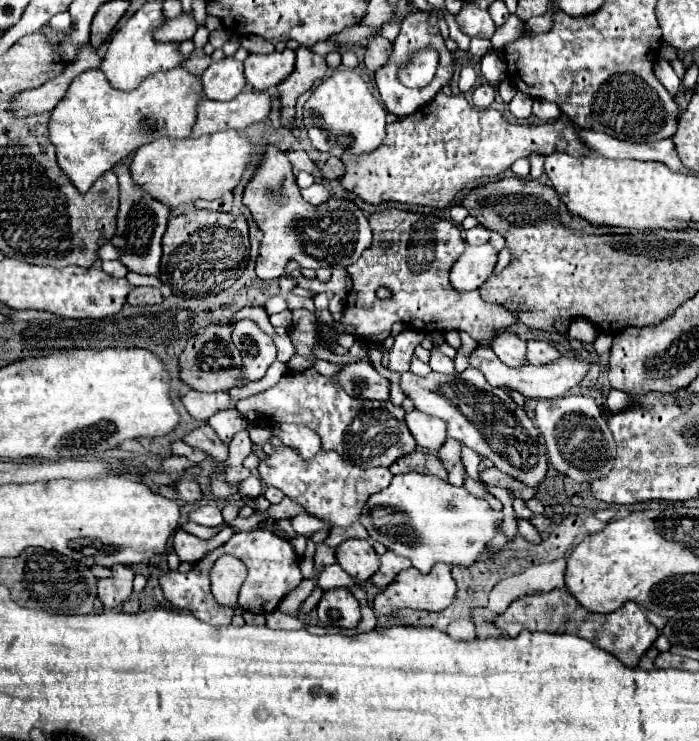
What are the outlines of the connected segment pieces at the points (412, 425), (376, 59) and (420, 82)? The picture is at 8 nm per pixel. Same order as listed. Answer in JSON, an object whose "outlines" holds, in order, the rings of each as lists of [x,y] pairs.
{"outlines":[[[[413,410],[413,412],[405,414],[405,422],[407,422],[413,438],[417,440],[417,446],[421,446],[421,448],[437,452],[443,446],[443,442],[447,440],[447,426],[435,416]]],[[[375,34],[369,38],[367,42],[367,52],[365,52],[365,66],[367,70],[375,72],[377,68],[381,68],[383,64],[387,64],[389,56],[391,56],[391,42],[385,40],[383,36]]],[[[427,48],[411,54],[409,58],[411,60],[407,60],[397,74],[399,82],[403,82],[407,88],[427,86],[436,73],[439,61],[437,51],[433,48]]]]}

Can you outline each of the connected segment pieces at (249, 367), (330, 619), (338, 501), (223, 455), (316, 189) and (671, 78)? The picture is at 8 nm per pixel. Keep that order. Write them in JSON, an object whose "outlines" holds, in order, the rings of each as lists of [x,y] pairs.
{"outlines":[[[[239,320],[233,330],[233,344],[243,356],[241,376],[245,382],[261,380],[275,362],[275,344],[255,322]]],[[[347,588],[323,590],[323,596],[317,604],[317,614],[323,626],[355,628],[361,620],[359,602]]],[[[275,446],[273,452],[259,462],[259,476],[267,486],[277,486],[293,502],[307,508],[309,516],[329,522],[331,526],[351,526],[359,520],[369,496],[387,488],[393,480],[389,468],[359,468],[345,462],[337,452],[321,450],[311,460],[303,460],[287,446]]],[[[201,426],[201,428],[195,428],[193,432],[185,434],[183,436],[183,442],[193,446],[193,448],[199,448],[211,456],[215,456],[217,460],[225,462],[227,460],[227,446],[219,440],[219,436],[215,434],[215,430],[211,426]]],[[[315,182],[313,186],[301,190],[301,196],[303,196],[305,200],[315,200],[315,204],[319,206],[319,204],[323,204],[323,202],[327,202],[327,200],[331,198],[331,192],[329,192],[321,182]]],[[[659,58],[659,60],[655,60],[655,76],[659,78],[659,82],[667,88],[667,92],[669,94],[677,94],[677,88],[679,88],[679,84],[681,84],[681,80],[679,80],[679,76],[673,72],[673,68],[671,68],[671,64],[667,62],[667,60],[663,60],[663,58]]]]}

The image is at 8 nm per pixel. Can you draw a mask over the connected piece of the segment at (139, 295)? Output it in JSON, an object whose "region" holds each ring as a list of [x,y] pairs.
{"region":[[[139,286],[139,288],[133,288],[127,296],[127,302],[131,306],[147,306],[147,304],[161,304],[163,296],[159,292],[159,288],[153,288],[153,286]]]}

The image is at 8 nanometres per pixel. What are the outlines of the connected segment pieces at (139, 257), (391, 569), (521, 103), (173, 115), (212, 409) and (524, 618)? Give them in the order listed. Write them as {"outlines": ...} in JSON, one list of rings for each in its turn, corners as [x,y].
{"outlines":[[[[117,164],[113,172],[119,178],[121,206],[117,214],[117,234],[115,234],[115,240],[111,242],[121,250],[121,262],[129,272],[156,275],[159,273],[159,260],[161,260],[161,238],[163,238],[171,210],[155,200],[149,200],[149,196],[143,194],[143,190],[139,190],[131,180],[127,166]]],[[[387,550],[387,552],[381,556],[381,568],[379,568],[379,572],[377,572],[371,580],[375,582],[377,588],[383,590],[399,572],[407,570],[409,566],[411,566],[411,560],[407,560],[407,558],[399,556],[399,554]]],[[[517,92],[515,98],[509,102],[509,110],[515,118],[529,118],[531,104],[533,104],[533,98],[527,98],[527,96],[523,96],[523,92]]],[[[181,66],[167,70],[167,72],[159,72],[155,76],[149,76],[147,80],[143,80],[143,86],[139,86],[137,90],[131,90],[131,92],[111,88],[111,84],[107,82],[107,78],[101,70],[87,70],[87,72],[79,74],[71,82],[65,98],[57,104],[57,108],[51,112],[51,118],[49,118],[49,142],[55,146],[59,168],[63,168],[65,176],[73,182],[73,186],[81,194],[85,194],[95,184],[97,178],[101,178],[107,170],[111,170],[117,162],[127,158],[139,146],[149,144],[161,136],[187,138],[195,124],[195,116],[197,116],[195,108],[197,108],[199,100],[203,98],[199,94],[201,88],[203,88],[201,80],[193,74],[189,74]]],[[[189,390],[187,394],[181,396],[181,402],[195,420],[207,422],[213,414],[217,414],[229,406],[229,394],[227,392],[207,394],[207,392]]],[[[557,588],[547,594],[533,594],[533,596],[519,598],[507,608],[505,614],[499,614],[493,622],[497,628],[501,628],[511,638],[517,636],[523,628],[553,632],[553,634],[575,634],[599,646],[601,650],[617,656],[625,666],[637,666],[639,658],[653,646],[655,638],[659,636],[657,628],[647,622],[645,614],[635,602],[623,604],[617,612],[595,614],[595,612],[587,612],[575,600],[575,596],[567,592],[565,588]]]]}

